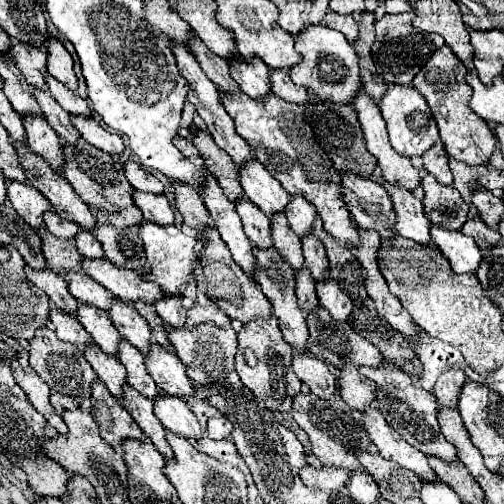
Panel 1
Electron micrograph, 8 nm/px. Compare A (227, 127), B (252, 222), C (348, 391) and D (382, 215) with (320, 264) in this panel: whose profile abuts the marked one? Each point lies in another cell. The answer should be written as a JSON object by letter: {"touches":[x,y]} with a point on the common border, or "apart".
{"A":"apart","B":"apart","C":"apart","D":"apart"}

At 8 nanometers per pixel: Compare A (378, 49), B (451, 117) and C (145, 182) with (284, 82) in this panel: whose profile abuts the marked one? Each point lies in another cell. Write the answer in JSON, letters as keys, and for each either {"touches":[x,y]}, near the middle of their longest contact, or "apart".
{"A":"apart","B":"apart","C":"apart"}

